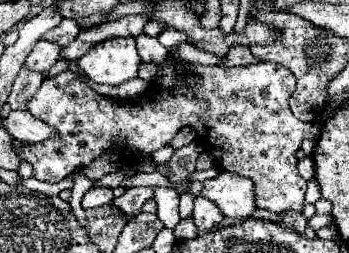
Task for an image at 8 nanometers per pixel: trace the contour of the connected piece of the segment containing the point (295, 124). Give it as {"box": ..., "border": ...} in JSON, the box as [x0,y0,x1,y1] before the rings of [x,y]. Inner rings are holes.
{"box":[18,47,320,213],"border":[[[176,47],[170,49],[170,57],[176,67],[178,81],[174,87],[162,87],[160,83],[152,81],[150,87],[136,99],[110,99],[100,93],[96,93],[88,81],[80,73],[64,71],[54,79],[44,79],[42,87],[38,89],[38,95],[30,99],[28,111],[50,125],[54,129],[52,137],[40,143],[22,143],[18,149],[18,157],[22,161],[28,161],[34,167],[34,177],[38,181],[56,183],[70,173],[84,169],[90,161],[100,157],[102,153],[140,153],[140,155],[152,155],[156,149],[170,143],[170,139],[182,129],[192,127],[196,131],[198,143],[204,145],[204,151],[208,151],[216,165],[220,165],[228,173],[244,175],[254,181],[254,201],[258,207],[284,213],[284,211],[302,211],[304,207],[304,191],[306,181],[296,171],[296,151],[300,149],[304,139],[318,141],[320,137],[320,123],[302,123],[296,119],[288,107],[288,99],[296,89],[294,75],[278,65],[278,63],[258,63],[258,65],[246,65],[246,67],[204,67],[204,65],[192,65],[178,57]]]}

